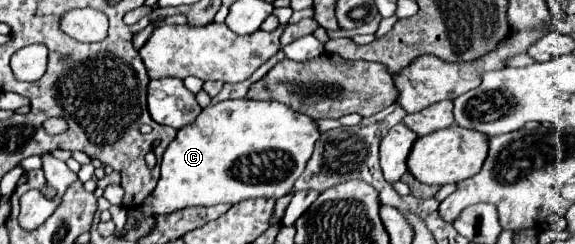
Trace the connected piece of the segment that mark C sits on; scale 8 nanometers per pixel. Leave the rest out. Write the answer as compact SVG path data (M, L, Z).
M224 100L210 104L200 112L192 126L178 130L176 138L168 144L162 164L160 180L154 192L144 200L140 210L144 214L168 214L186 206L214 206L214 204L236 204L248 198L282 198L286 196L298 176L304 172L308 158L312 156L314 142L320 132L312 118L298 114L282 102L256 102L256 100Z

